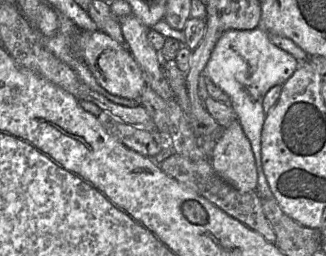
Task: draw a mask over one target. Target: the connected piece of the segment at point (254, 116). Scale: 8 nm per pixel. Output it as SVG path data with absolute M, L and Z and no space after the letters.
M261 26L252 30L228 30L217 41L203 71L230 98L244 134L249 139L257 167L256 192L261 200L273 198L261 160L261 133L266 113L263 99L273 86L282 86L309 56L291 39L268 34Z

